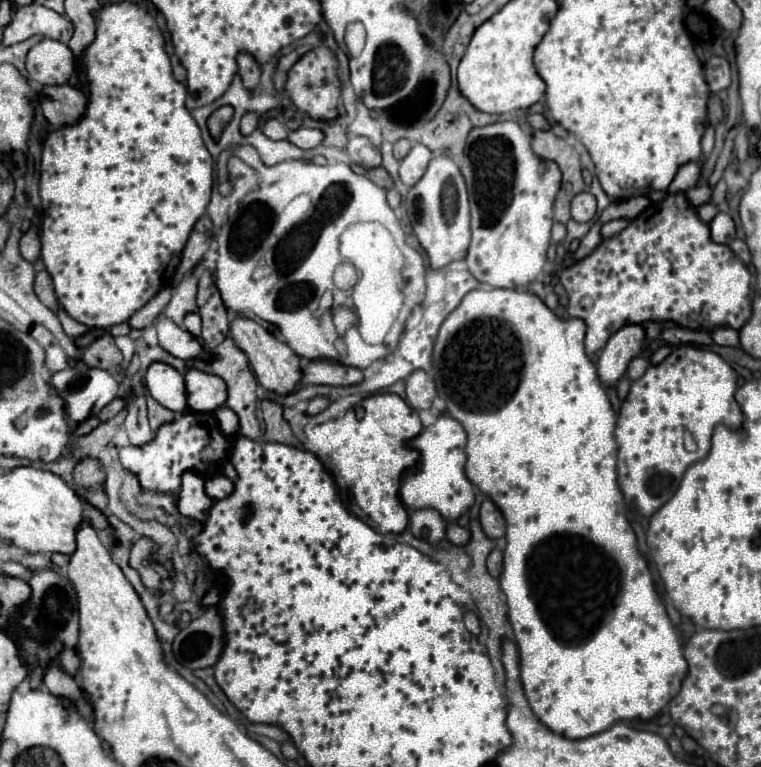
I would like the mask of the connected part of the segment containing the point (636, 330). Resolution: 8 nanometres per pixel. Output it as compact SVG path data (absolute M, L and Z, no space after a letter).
M626 324L608 338L598 358L598 374L604 386L612 386L618 382L618 378L626 372L628 362L638 356L642 340L644 340L642 324Z

